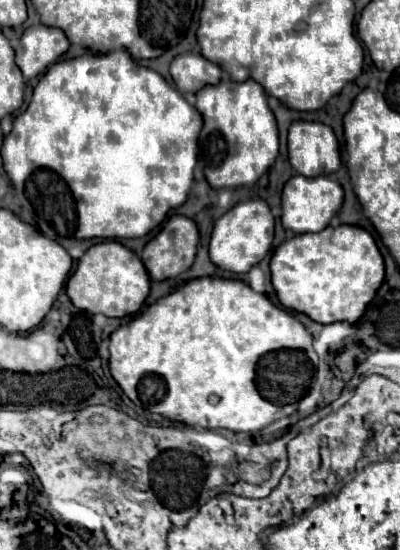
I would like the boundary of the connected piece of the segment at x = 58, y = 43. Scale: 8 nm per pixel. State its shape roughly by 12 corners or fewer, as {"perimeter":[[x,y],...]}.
{"perimeter":[[58,27],[22,33],[16,65],[26,79],[44,73],[70,47]]}

